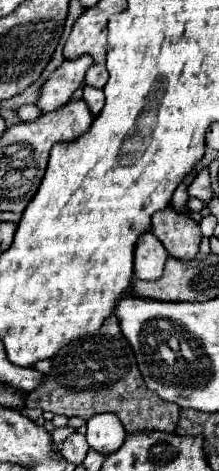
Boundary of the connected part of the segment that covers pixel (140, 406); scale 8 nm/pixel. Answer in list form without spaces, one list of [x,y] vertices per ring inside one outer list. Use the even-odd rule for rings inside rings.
[[[113,314],[103,322],[99,332],[83,336],[79,342],[71,342],[71,346],[65,346],[53,358],[53,370],[47,374],[43,386],[29,392],[29,404],[25,406],[63,416],[79,416],[83,420],[97,412],[115,412],[125,432],[129,434],[143,430],[175,432],[181,412],[179,406],[161,400],[153,390],[145,386],[133,350],[123,338],[119,322]]]

